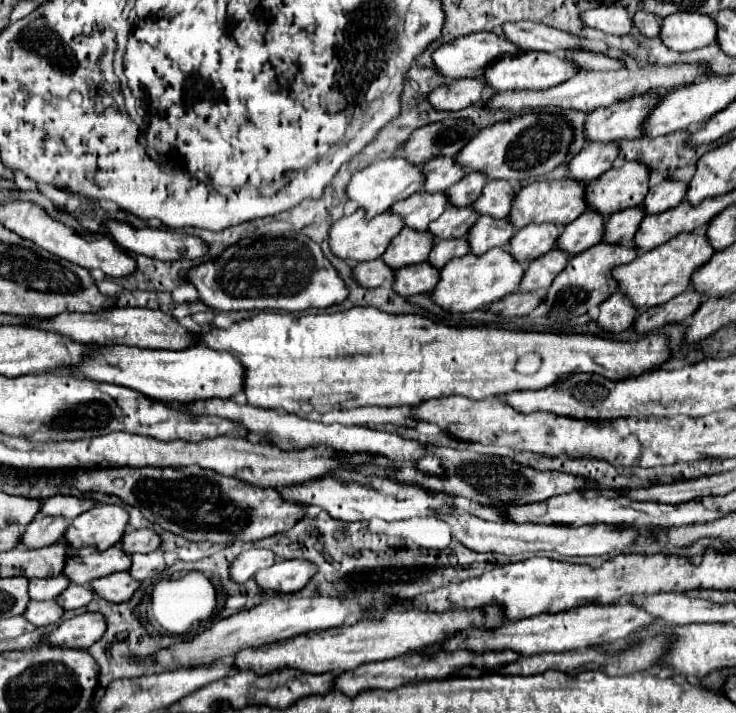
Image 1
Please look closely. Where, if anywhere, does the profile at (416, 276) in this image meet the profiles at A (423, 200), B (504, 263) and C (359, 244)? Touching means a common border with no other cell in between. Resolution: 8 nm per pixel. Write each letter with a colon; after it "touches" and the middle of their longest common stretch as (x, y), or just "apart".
A: apart
B: touches (438, 282)
C: apart

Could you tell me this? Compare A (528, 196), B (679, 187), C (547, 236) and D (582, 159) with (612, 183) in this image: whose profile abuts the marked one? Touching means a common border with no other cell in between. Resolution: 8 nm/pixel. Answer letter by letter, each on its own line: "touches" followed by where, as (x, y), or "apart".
A: touches (586, 196)
B: touches (645, 195)
C: apart
D: touches (603, 173)

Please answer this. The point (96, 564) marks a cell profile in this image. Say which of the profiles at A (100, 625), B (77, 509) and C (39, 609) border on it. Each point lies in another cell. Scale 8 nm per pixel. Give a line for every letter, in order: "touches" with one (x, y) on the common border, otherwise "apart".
A: apart
B: apart
C: apart

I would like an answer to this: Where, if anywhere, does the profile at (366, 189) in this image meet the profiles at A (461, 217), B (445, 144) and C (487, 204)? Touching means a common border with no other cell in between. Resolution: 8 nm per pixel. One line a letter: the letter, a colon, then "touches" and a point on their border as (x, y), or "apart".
A: apart
B: touches (408, 160)
C: apart

